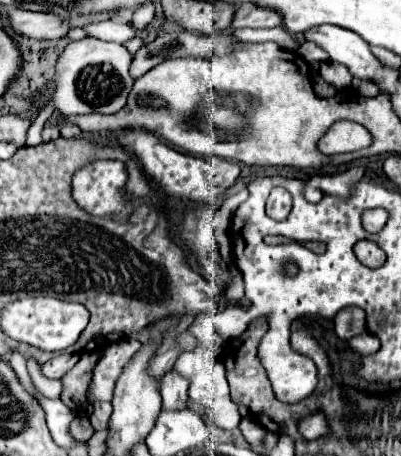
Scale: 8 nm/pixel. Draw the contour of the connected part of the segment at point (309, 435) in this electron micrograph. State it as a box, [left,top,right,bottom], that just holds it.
[299,412,327,440]

